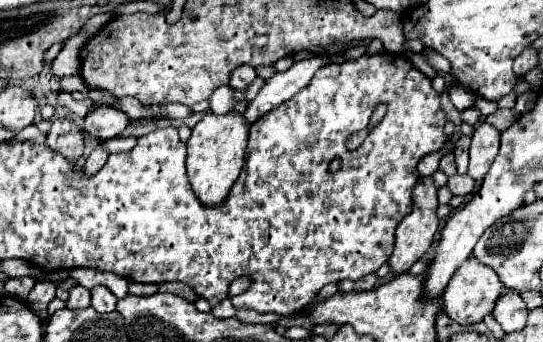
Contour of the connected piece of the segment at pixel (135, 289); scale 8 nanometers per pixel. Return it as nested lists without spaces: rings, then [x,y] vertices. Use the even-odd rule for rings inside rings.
[[[128,282],[130,294],[134,296],[150,296],[158,292],[158,286],[150,286],[150,284],[136,284],[136,282]]]

